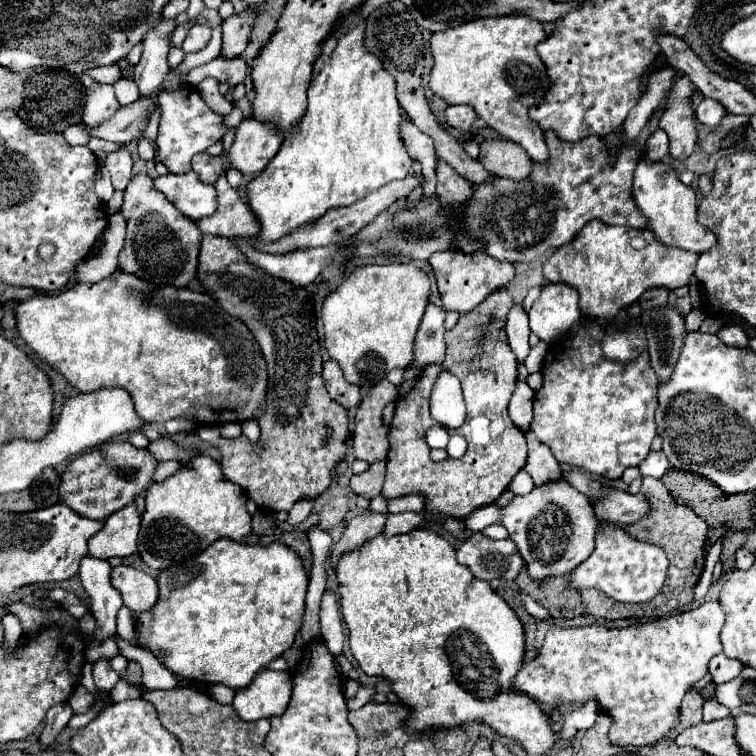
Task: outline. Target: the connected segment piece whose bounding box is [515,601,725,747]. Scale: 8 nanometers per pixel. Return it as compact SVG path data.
M709 601L709 603L703 603L697 609L687 611L687 613L679 613L679 615L673 615L673 617L661 617L661 619L655 619L655 621L649 621L649 623L643 623L643 625L629 625L629 627L623 627L623 629L607 629L607 627L601 627L601 625L589 625L589 627L561 627L561 625L551 625L549 631L547 631L547 635L545 635L545 641L543 641L543 647L541 647L539 655L533 661L529 661L527 665L523 665L521 673L515 677L515 689L521 689L521 691L529 693L533 699L537 699L539 703L543 703L543 705L547 705L551 709L557 709L561 703L563 705L585 705L587 701L595 701L599 705L599 709L605 715L611 717L609 741L613 745L619 745L619 747L625 747L625 745L655 745L671 729L677 727L681 699L685 697L685 693L691 689L693 683L697 683L699 679L703 679L707 675L711 657L715 657L715 655L721 653L719 631L723 627L723 623L725 623L725 613L721 611L719 603L717 601Z

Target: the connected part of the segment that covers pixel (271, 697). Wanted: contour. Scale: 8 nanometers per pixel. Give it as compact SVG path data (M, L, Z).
M259 671L247 687L235 693L233 707L243 721L257 721L261 717L281 715L289 705L291 689L291 673Z

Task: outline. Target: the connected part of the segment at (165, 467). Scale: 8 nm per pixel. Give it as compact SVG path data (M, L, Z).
M161 461L155 469L155 481L163 481L163 479L171 477L179 469L181 469L181 463L177 463L177 461Z

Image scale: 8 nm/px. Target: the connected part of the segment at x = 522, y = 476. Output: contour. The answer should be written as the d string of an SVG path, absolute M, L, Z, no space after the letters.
M521 469L515 477L513 477L513 481L509 483L509 491L513 491L515 495L525 495L525 493L529 493L531 489L533 489L533 479Z

